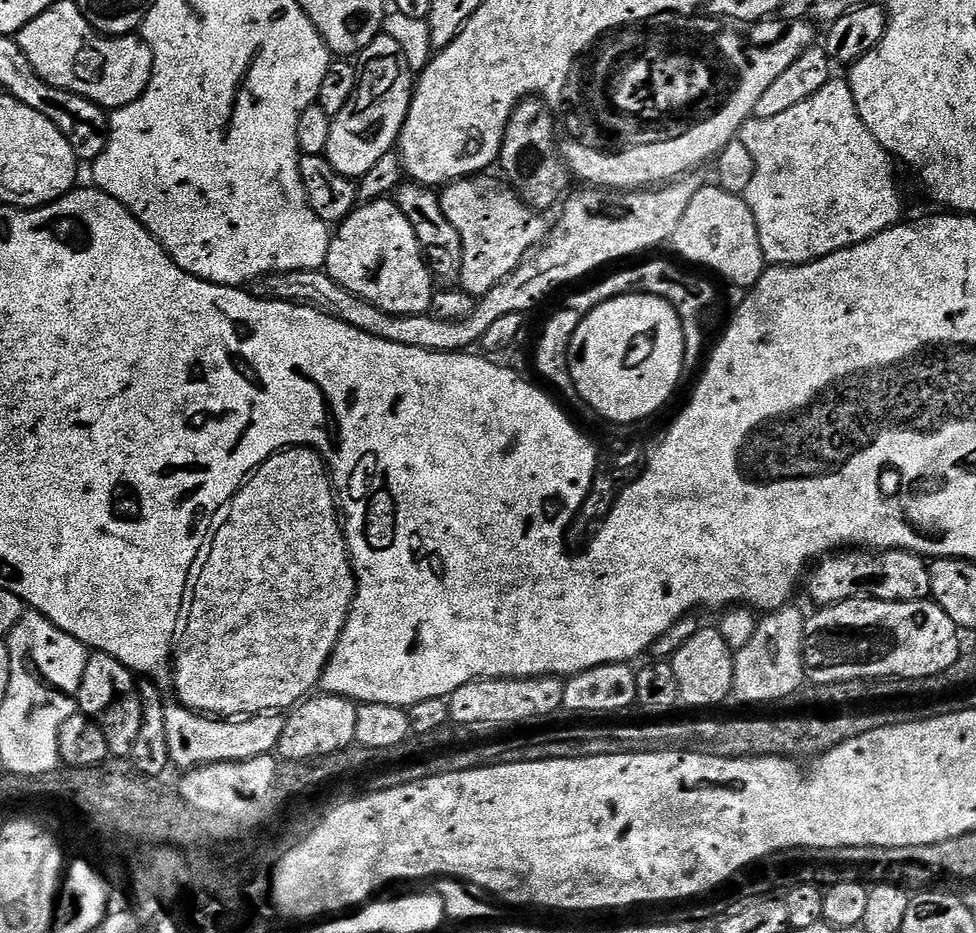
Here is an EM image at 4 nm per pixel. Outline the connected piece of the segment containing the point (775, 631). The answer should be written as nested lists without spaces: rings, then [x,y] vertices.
[[[785,606],[776,609],[775,612],[769,612],[757,623],[754,630],[754,638],[750,638],[750,642],[746,642],[746,646],[742,646],[740,652],[735,653],[736,661],[734,662],[734,682],[732,683],[732,690],[735,699],[745,700],[748,704],[768,704],[771,700],[774,702],[781,702],[788,694],[793,694],[805,683],[806,677],[804,675],[804,622],[806,619],[805,613],[800,613],[798,609],[793,606]]]

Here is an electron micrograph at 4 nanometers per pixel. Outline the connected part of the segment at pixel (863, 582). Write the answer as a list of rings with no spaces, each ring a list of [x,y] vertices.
[[[840,550],[829,554],[807,573],[806,588],[807,584],[808,596],[816,606],[841,604],[843,600],[910,602],[927,600],[932,595],[925,557],[895,550]]]

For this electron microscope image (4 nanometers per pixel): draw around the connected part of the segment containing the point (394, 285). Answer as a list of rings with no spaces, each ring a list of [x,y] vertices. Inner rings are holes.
[[[391,199],[371,200],[369,204],[360,204],[338,225],[332,232],[326,271],[330,278],[334,278],[334,282],[338,282],[338,286],[378,306],[383,312],[395,316],[423,316],[432,307],[434,277],[428,270],[428,261],[420,251],[414,226],[406,222],[406,214],[402,214],[402,210],[398,210]]]

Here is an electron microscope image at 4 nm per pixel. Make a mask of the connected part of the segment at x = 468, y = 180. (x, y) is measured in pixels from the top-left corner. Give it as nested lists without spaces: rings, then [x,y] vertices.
[[[477,174],[445,184],[438,192],[442,214],[446,214],[450,226],[458,230],[458,238],[462,238],[458,284],[473,298],[485,296],[508,279],[529,253],[548,239],[550,231],[549,221],[544,221],[539,211],[528,207],[516,195],[515,188],[500,180],[495,180],[492,174]]]

